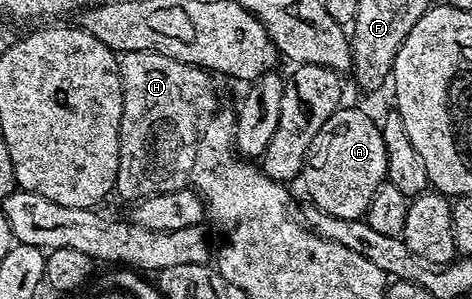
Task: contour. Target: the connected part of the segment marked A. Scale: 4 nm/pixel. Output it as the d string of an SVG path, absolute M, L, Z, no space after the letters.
M339 108L324 121L323 127L312 136L306 158L303 161L301 181L306 181L306 190L310 193L309 201L325 213L334 217L361 219L366 213L368 204L386 179L386 156L382 127L373 122L362 110L346 110Z

